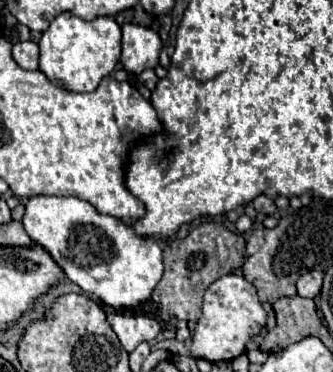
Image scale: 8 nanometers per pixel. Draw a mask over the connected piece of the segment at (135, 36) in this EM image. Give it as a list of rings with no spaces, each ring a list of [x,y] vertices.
[[[123,24],[121,64],[129,74],[141,74],[159,64],[159,50],[163,48],[157,32],[135,24]]]

